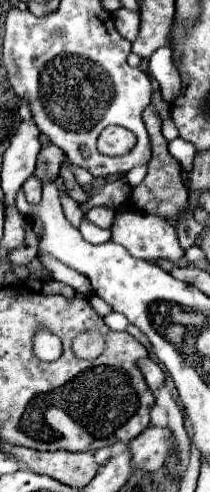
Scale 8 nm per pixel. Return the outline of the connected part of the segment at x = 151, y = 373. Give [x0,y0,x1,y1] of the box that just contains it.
[137,359,165,391]

